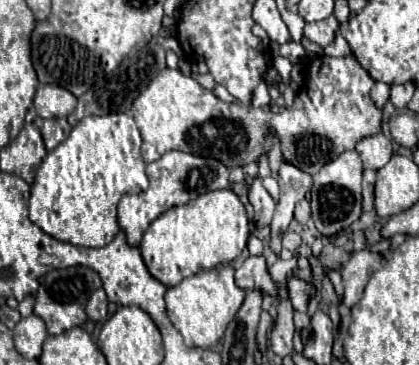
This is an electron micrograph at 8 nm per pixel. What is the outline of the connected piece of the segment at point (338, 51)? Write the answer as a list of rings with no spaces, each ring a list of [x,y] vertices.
[[[337,33],[335,41],[333,41],[331,45],[327,45],[323,51],[325,51],[325,55],[331,55],[331,57],[343,57],[345,53],[349,53],[349,45],[347,45],[347,41],[343,39],[343,35]]]

